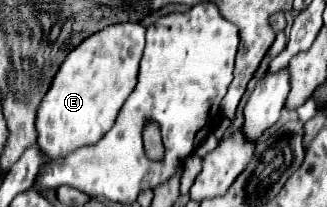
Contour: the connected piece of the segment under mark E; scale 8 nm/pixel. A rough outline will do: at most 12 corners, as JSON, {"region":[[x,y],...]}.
{"region":[[103,28],[67,56],[37,112],[63,158],[115,124],[145,28]]}

